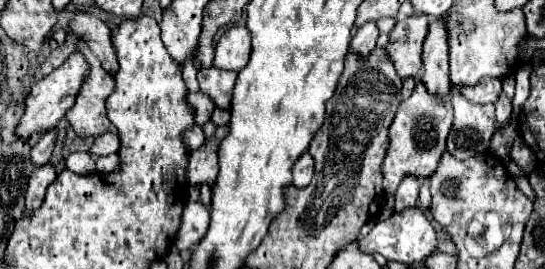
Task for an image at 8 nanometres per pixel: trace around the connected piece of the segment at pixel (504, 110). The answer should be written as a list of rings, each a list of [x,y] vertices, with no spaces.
[[[501,95],[501,99],[495,103],[497,107],[497,123],[505,125],[511,119],[511,99],[507,99],[507,95]]]

